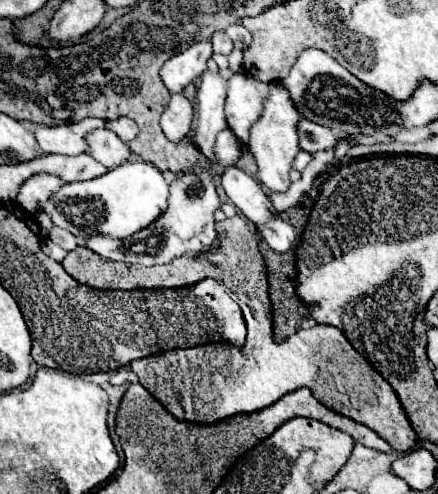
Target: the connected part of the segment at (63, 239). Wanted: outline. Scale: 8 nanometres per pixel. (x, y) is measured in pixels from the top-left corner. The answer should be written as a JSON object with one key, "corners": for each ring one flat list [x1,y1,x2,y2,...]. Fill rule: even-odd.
{"corners":[[52,227,50,233,48,233,48,239,50,239,52,243,60,245,60,247,66,249,66,251,72,251,72,249,78,247,76,237,74,237,68,229,62,229,62,227]]}

